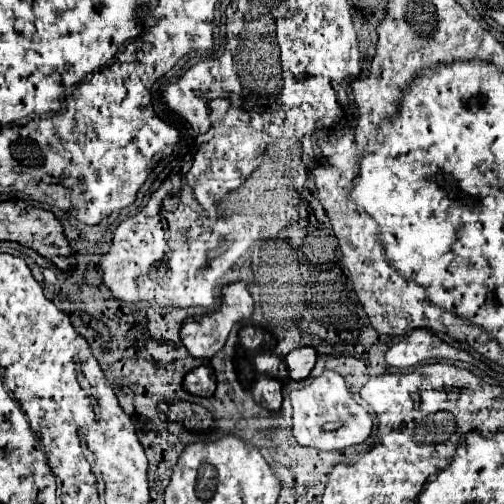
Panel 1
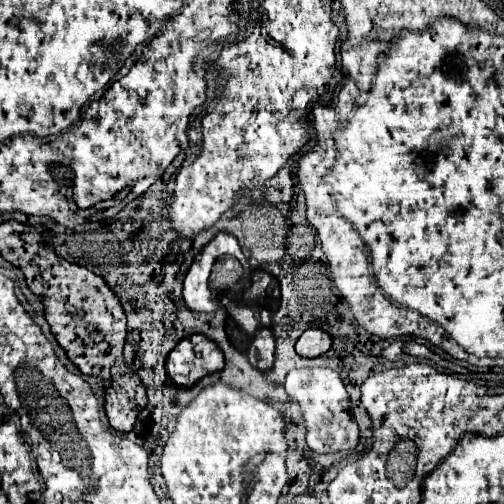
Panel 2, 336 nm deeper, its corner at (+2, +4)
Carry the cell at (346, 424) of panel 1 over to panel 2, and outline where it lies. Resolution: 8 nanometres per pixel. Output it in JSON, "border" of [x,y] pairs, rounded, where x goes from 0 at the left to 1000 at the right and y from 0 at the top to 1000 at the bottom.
{"border":[[[595,730],[579,734],[567,746],[563,762],[571,786],[595,802],[603,841],[607,841],[607,877],[623,897],[671,897],[698,893],[710,881],[710,841],[694,821],[694,790],[683,758],[671,738],[659,730]]]}

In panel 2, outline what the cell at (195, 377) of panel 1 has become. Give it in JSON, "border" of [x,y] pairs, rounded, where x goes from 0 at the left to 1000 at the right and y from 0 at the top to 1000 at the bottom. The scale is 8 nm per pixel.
{"border":[[[401,663],[365,671],[329,714],[329,734],[341,758],[357,770],[381,770],[405,746],[437,738],[444,706],[437,690]]]}

